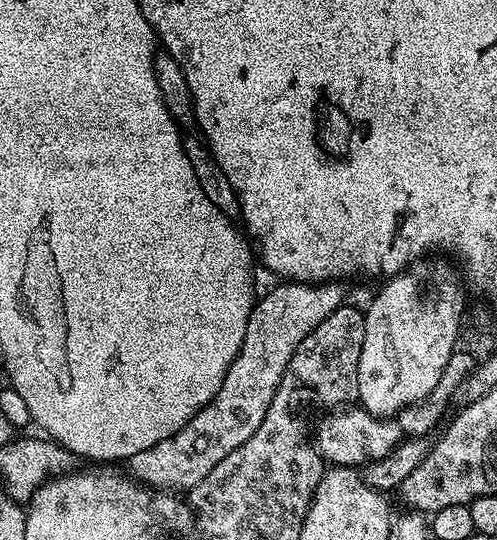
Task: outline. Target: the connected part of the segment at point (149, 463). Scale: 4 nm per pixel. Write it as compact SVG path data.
M282 281L276 284L279 285L269 289L264 296L262 293L252 306L241 350L229 366L225 378L219 383L219 389L213 393L210 402L190 422L179 426L171 435L156 440L153 446L139 449L137 454L126 457L125 464L128 468L126 471L140 484L151 490L179 490L175 488L189 490L197 486L197 482L201 482L201 478L205 478L205 474L209 474L213 466L221 462L221 458L233 454L233 450L237 450L241 442L249 442L249 438L253 438L253 430L261 426L273 402L273 394L277 394L277 386L297 346L301 346L305 337L321 322L325 322L325 318L329 318L333 310L342 308L345 304L344 285L340 281Z

